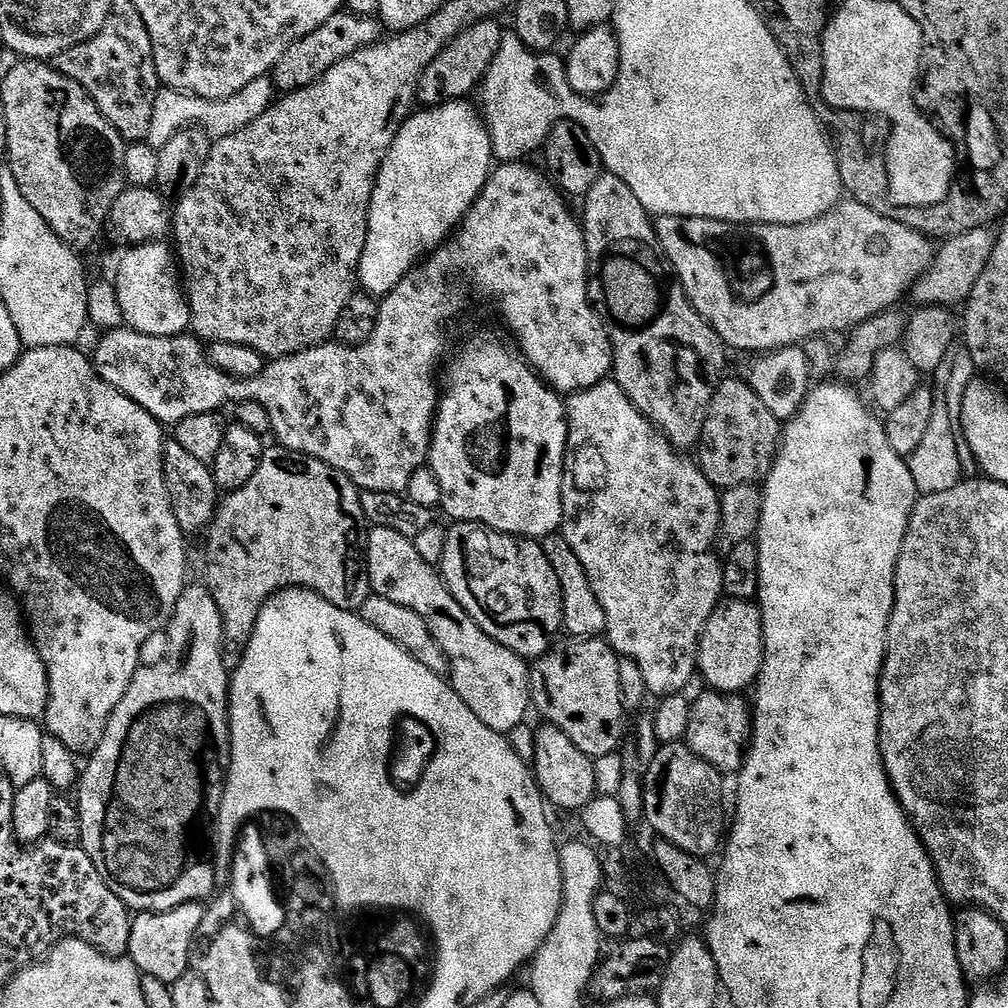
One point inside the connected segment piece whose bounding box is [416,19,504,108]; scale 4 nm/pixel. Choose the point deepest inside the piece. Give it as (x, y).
(456, 72)

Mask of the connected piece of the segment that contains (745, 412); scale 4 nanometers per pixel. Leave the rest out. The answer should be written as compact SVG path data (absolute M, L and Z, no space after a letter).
M725 379L717 386L708 407L708 417L698 445L698 453L700 452L698 467L704 477L718 490L724 490L737 484L759 485L768 479L768 474L772 471L772 463L776 460L781 439L782 421L774 414L770 414L770 410L766 410L762 398L758 398L758 394L754 394L752 387L743 379Z

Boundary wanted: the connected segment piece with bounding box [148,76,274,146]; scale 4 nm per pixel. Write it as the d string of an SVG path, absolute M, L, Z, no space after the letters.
M268 76L250 82L250 86L238 90L238 94L234 94L228 100L203 100L197 96L188 96L184 92L175 92L172 88L164 88L156 93L154 118L148 140L153 145L163 146L166 142L170 142L170 138L191 129L193 127L191 124L200 124L196 126L199 126L212 138L229 136L250 126L250 122L266 114L266 110L274 103L272 92L274 93L274 85Z

